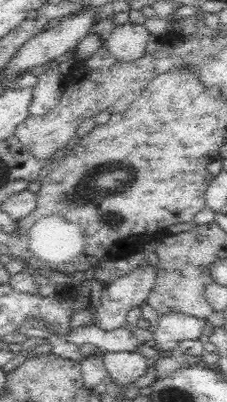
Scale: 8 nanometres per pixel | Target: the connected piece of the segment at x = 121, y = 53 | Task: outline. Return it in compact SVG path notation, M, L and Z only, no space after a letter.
M128 22L118 24L104 44L116 59L133 61L144 56L150 35L145 25Z

